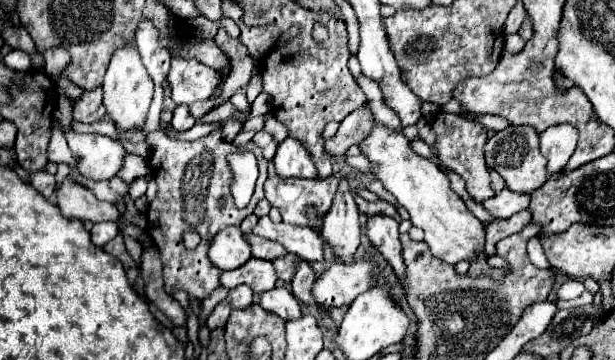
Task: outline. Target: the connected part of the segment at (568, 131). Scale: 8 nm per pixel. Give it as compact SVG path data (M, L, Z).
M570 124L550 126L540 134L540 150L548 160L550 174L556 174L566 166L566 162L574 154L576 140L578 140L578 132Z

